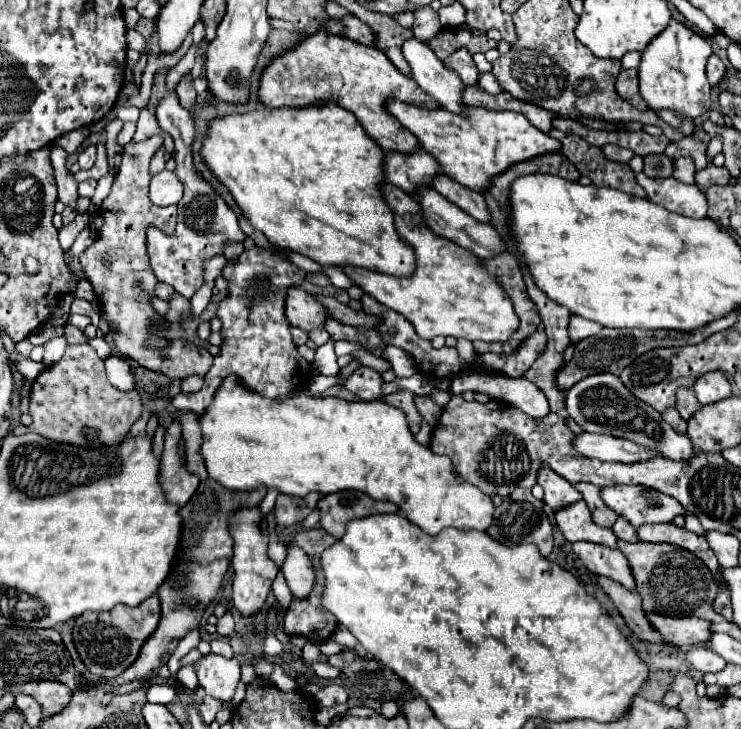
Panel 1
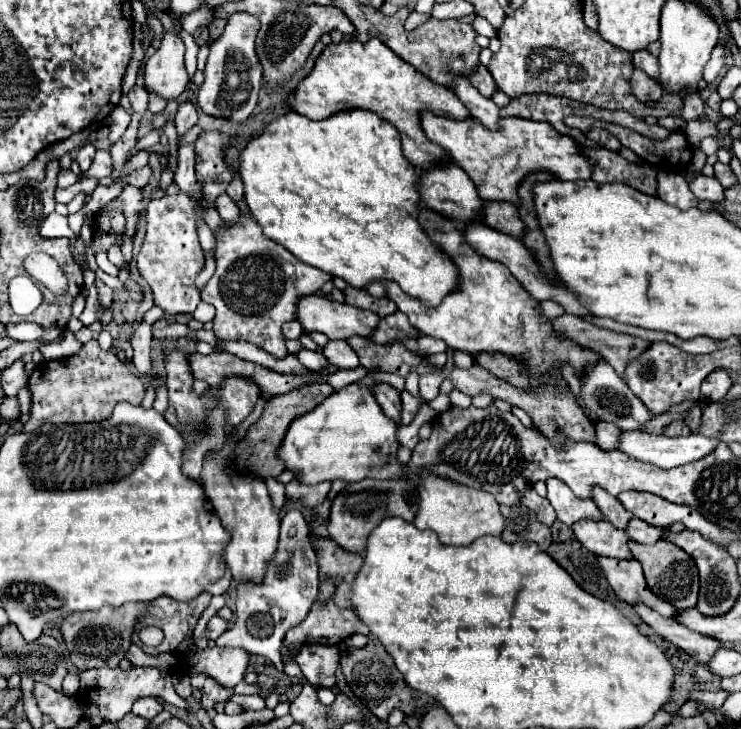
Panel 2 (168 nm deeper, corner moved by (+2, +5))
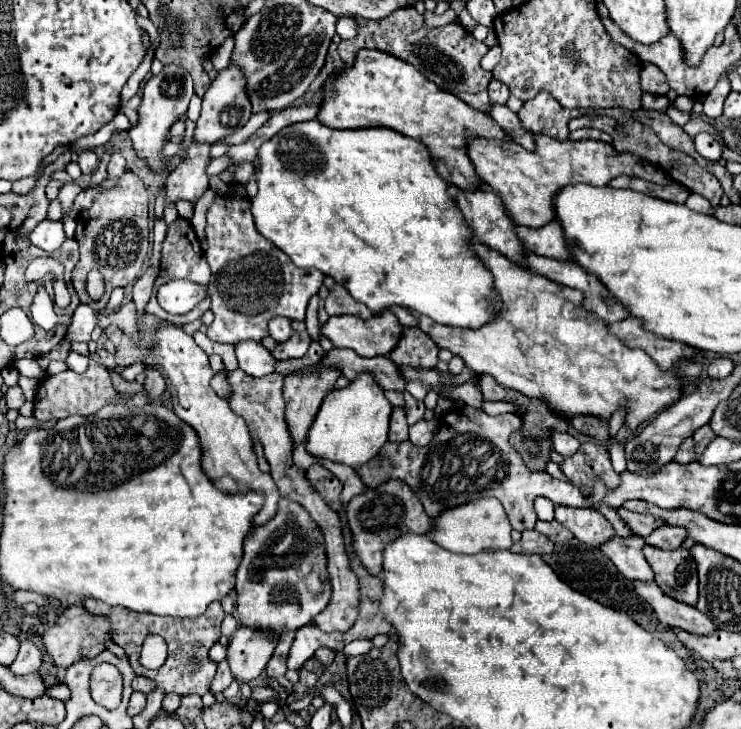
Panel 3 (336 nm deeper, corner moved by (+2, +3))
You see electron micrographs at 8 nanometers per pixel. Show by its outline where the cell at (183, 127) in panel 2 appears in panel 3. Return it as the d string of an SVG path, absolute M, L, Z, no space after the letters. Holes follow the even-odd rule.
M192 138L190 146L186 148L186 158L168 174L166 180L166 202L176 202L178 198L196 202L208 190L206 166L210 162L210 146L198 144Z

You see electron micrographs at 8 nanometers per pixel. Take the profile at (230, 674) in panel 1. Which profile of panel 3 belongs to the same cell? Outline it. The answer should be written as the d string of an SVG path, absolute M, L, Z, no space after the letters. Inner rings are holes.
M238 628L228 644L228 654L226 654L226 662L230 664L230 672L236 680L240 682L250 682L254 678L260 676L260 672L264 670L266 662L270 660L274 646L278 642L278 636L274 634L264 634L264 632L254 632L252 628Z

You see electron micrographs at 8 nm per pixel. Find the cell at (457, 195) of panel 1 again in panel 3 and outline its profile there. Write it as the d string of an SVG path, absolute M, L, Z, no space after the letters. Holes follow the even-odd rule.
M554 220L542 228L526 228L516 224L516 234L520 244L534 254L558 260L570 260L570 248L564 240L560 224L554 224Z

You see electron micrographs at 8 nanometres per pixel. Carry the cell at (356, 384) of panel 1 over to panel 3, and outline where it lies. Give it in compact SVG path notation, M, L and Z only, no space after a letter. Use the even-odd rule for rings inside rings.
M394 408L390 416L390 442L408 440L408 424L402 408Z

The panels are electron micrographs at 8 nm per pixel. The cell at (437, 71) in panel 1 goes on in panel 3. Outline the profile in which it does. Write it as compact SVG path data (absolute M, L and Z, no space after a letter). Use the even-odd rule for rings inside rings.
M490 104L490 110L488 110L488 116L494 118L494 122L498 126L502 126L502 130L506 132L506 136L510 140L514 140L516 144L524 146L524 148L530 148L534 150L534 140L532 140L532 132L524 130L518 122L518 116L514 112L510 112L506 106L502 104Z

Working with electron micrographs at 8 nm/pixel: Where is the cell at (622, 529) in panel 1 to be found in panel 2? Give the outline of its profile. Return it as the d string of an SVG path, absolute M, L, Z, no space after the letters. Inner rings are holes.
M634 518L634 522L626 528L626 532L632 536L632 540L636 540L640 544L654 544L654 542L662 540L662 528L650 526L638 518Z

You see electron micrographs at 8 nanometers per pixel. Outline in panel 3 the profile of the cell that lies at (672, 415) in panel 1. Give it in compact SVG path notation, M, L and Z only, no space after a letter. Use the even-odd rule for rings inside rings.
M686 438L684 442L682 442L682 448L678 448L678 452L676 452L676 462L680 462L680 464L688 464L688 462L692 462L696 458L696 454L694 454L694 440L692 438Z

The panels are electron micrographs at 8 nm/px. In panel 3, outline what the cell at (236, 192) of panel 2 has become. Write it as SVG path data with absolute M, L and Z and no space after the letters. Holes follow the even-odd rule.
M246 162L246 164L240 164L236 170L234 170L234 178L236 178L236 184L242 184L246 186L246 182L250 180L254 172L254 164L252 162Z

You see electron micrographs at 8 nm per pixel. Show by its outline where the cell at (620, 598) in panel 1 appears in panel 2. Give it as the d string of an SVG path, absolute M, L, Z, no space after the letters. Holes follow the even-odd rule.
M634 606L634 610L640 614L640 618L652 628L656 630L656 634L660 634L662 638L666 638L668 642L672 642L674 646L682 648L684 652L688 652L690 656L694 656L696 660L700 660L702 664L708 664L714 656L714 652L718 648L722 648L722 644L714 638L708 638L700 632L688 630L686 626L682 626L676 620L668 620L662 618L658 612L646 608L646 606Z

